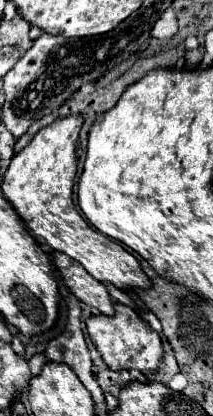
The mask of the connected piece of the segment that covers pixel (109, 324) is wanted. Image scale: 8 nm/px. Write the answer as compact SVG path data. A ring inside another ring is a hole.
M116 304L114 316L90 316L86 320L86 330L94 346L98 348L102 360L110 370L140 370L140 372L152 372L158 368L158 362L162 358L162 340L158 332L150 328L148 322L144 322L130 306Z

